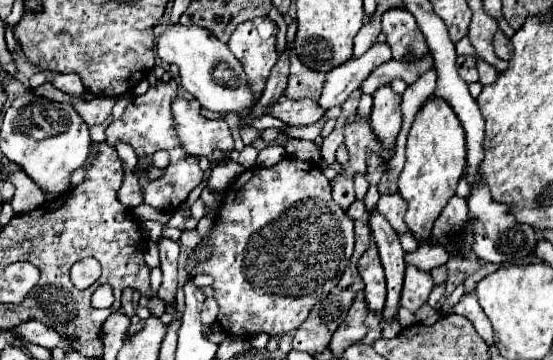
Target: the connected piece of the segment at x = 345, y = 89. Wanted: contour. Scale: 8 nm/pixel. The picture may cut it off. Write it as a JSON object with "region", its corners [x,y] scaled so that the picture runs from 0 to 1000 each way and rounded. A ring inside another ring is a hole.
{"region":[[[680,117],[673,133],[665,133],[658,156],[637,161],[622,183],[597,194],[590,206],[575,294],[582,306],[593,306],[600,294],[618,294],[626,272],[665,217],[665,206],[702,167],[709,167],[705,128]]]}

